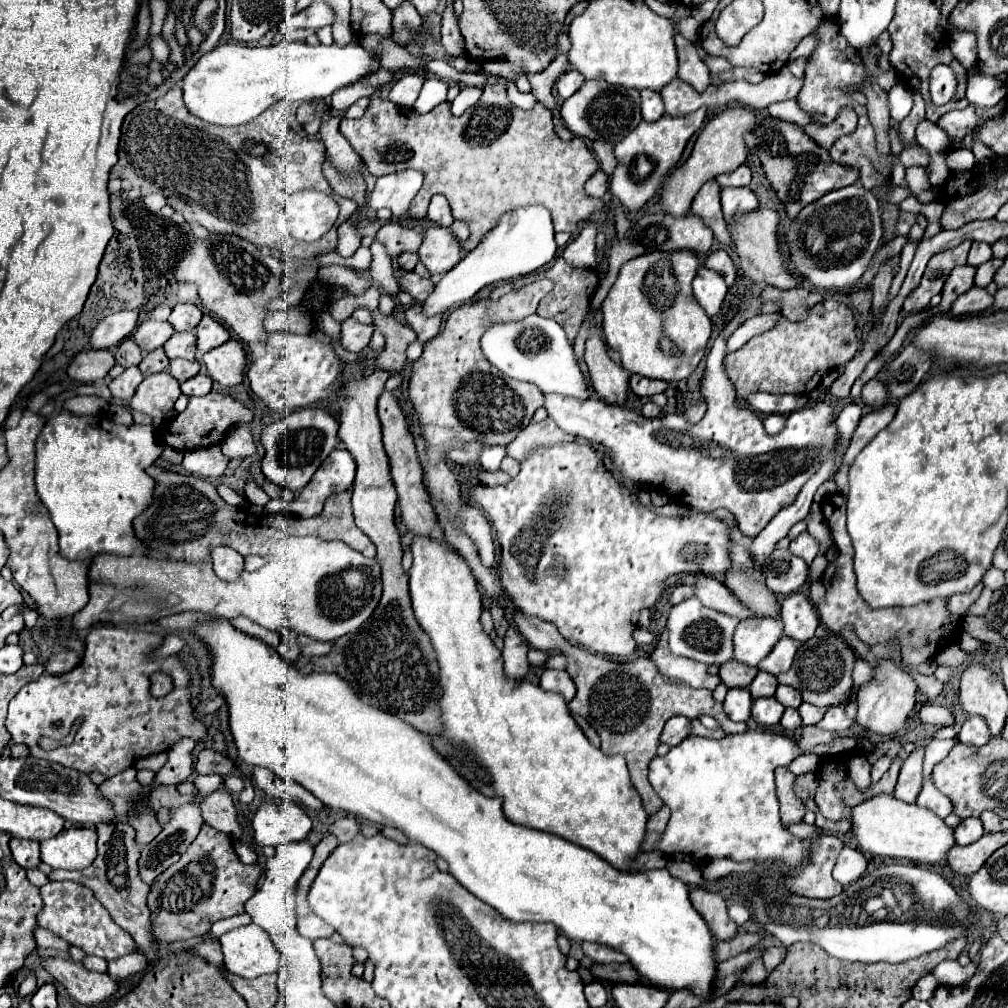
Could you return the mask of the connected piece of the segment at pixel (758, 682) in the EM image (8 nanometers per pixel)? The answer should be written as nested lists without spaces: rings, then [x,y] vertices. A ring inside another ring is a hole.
[[[758,671],[756,679],[750,685],[750,693],[752,693],[754,699],[758,699],[758,697],[772,697],[776,693],[776,687],[778,687],[778,681],[776,681],[774,675]]]

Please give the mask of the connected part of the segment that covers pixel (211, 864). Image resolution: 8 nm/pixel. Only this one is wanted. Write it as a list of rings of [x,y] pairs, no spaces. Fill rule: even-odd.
[[[204,823],[198,837],[182,853],[182,859],[160,873],[150,885],[148,907],[152,909],[154,937],[164,943],[188,941],[206,935],[218,919],[242,915],[244,903],[258,891],[260,875],[260,863],[242,863],[232,847],[232,839]],[[160,905],[170,905],[170,911]]]

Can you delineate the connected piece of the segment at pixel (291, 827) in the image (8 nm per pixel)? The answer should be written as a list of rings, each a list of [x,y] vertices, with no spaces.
[[[286,799],[274,803],[262,803],[252,817],[254,841],[264,847],[278,847],[290,841],[304,841],[312,829],[312,821],[306,811]]]

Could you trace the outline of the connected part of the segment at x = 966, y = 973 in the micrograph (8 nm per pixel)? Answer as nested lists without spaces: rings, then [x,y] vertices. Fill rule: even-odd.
[[[948,959],[942,961],[932,973],[940,985],[960,985],[966,979],[970,979],[976,973],[976,969],[978,969],[976,963],[968,963],[963,967],[957,960]]]

